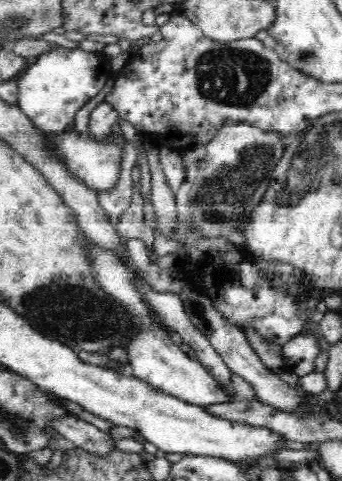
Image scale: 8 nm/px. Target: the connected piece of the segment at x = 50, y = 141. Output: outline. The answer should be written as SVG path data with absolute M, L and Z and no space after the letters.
M73 127L60 133L44 134L44 147L52 152L52 158L60 160L68 175L79 179L83 186L90 188L96 196L98 193L112 191L118 184L123 160L123 148L117 141L98 141L93 137L90 130L78 132Z

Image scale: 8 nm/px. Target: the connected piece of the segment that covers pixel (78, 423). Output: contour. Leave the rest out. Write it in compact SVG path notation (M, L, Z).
M69 412L62 417L51 418L49 425L64 438L71 440L75 447L87 449L91 453L103 455L116 448L109 432L102 431Z

